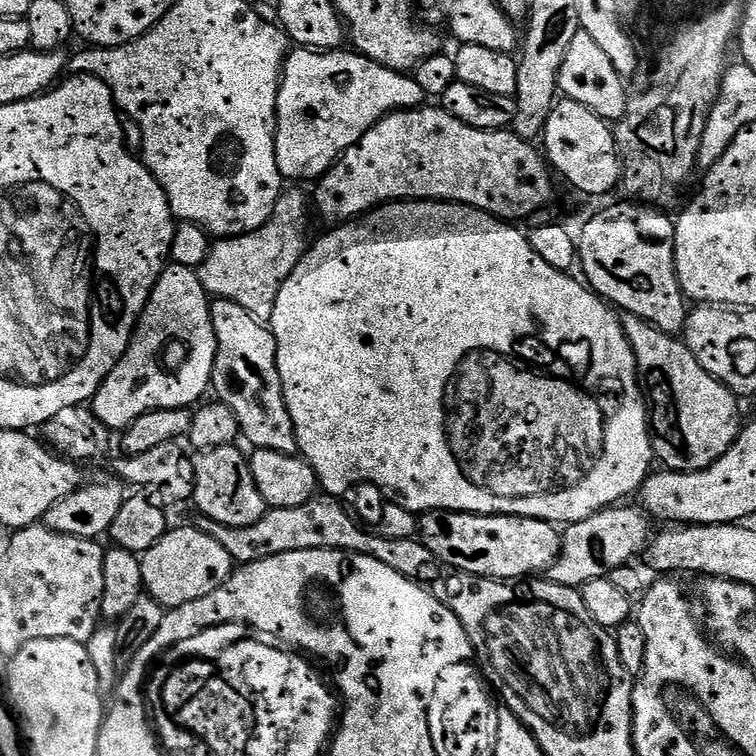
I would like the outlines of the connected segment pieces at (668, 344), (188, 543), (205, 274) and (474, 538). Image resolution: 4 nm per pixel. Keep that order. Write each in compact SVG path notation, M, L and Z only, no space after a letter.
M620 312L620 325L626 334L626 342L630 342L630 350L634 352L636 378L646 397L647 410L650 417L652 451L655 459L660 460L665 469L674 472L697 472L706 470L740 437L742 419L740 420L741 401L718 378L714 378L690 354L683 339L673 333L658 330L650 322L638 318L629 312Z
M195 526L173 527L151 550L140 556L140 565L144 592L166 610L214 594L214 590L226 583L234 571L234 561L230 554L226 554L226 549Z
M292 186L281 193L271 218L258 230L246 235L221 237L211 245L203 264L197 268L199 281L211 297L235 301L260 321L271 321L282 283L308 248L306 228L312 215L312 204L309 195L307 198L298 188L301 187Z
M426 512L418 520L418 539L426 546L426 550L430 550L430 554L434 554L434 558L448 565L449 569L457 568L466 574L484 576L488 580L516 582L551 568L554 561L560 557L562 536L557 525L525 516L479 516L477 512Z

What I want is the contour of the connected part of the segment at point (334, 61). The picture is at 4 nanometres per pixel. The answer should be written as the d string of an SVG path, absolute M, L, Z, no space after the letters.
M293 47L284 57L276 107L276 161L280 175L288 182L319 181L336 165L340 155L358 143L362 134L366 134L366 130L374 127L383 116L403 112L405 108L419 108L425 100L415 75L390 70L355 50L318 52L311 48Z

